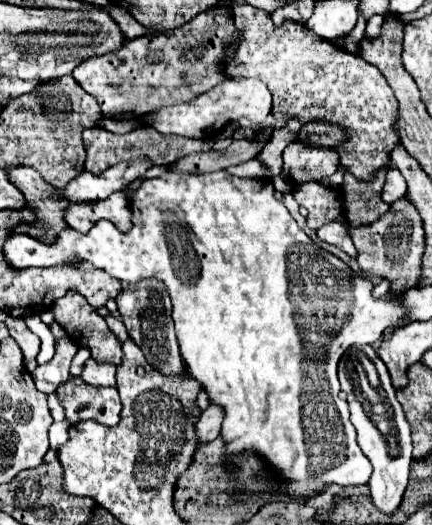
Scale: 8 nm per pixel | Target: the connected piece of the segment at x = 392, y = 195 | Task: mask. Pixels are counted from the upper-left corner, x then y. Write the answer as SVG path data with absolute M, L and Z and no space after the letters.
M390 169L386 175L386 183L382 189L382 199L386 203L392 203L396 199L400 199L406 193L406 181L402 177L402 173L398 169Z

